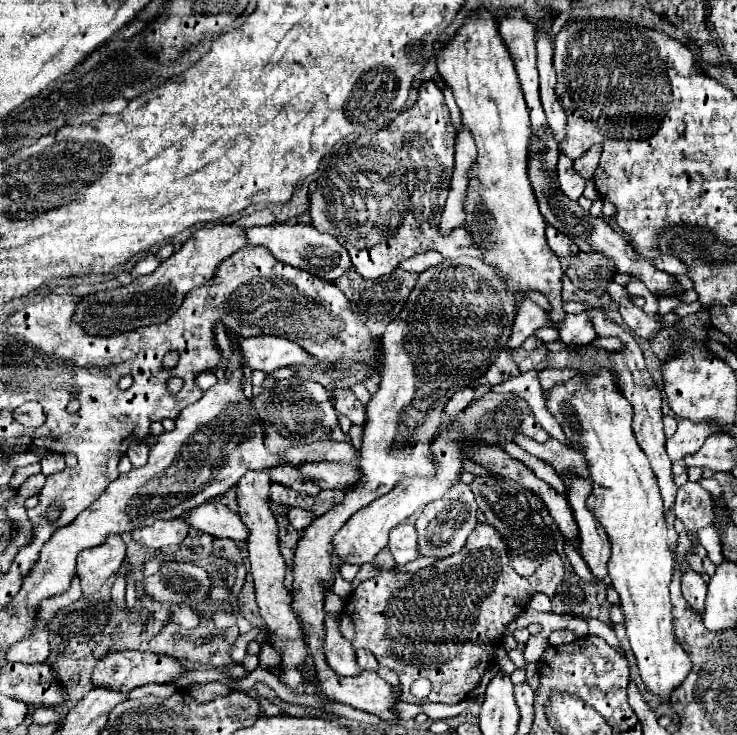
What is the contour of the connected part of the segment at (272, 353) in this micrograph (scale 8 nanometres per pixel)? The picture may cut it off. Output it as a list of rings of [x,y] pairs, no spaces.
[[[252,336],[240,340],[246,364],[252,370],[272,372],[276,368],[302,364],[310,354],[296,342],[280,336]]]

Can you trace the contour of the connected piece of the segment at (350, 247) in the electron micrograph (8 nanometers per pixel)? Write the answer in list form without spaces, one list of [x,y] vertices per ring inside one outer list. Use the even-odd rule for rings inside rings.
[[[426,80],[418,88],[416,104],[402,110],[384,130],[356,136],[346,142],[342,140],[322,160],[322,170],[314,182],[314,190],[310,192],[312,224],[318,232],[332,234],[348,250],[352,267],[364,276],[364,280],[375,281],[379,287],[383,277],[389,276],[392,270],[394,272],[402,260],[428,250],[438,250],[444,258],[456,258],[462,254],[476,258],[484,256],[484,250],[472,240],[466,227],[457,228],[448,238],[440,238],[440,234],[436,234],[452,176],[454,138],[456,132],[444,94],[432,80]]]

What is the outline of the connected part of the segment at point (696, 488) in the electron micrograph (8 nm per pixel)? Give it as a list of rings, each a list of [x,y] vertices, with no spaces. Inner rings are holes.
[[[686,482],[678,488],[674,514],[690,532],[698,532],[704,526],[712,524],[712,510],[708,510],[710,492],[706,492],[698,482]]]

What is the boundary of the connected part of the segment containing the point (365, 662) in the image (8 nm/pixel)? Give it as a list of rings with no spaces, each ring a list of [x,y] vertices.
[[[356,650],[356,664],[358,664],[362,670],[376,670],[376,668],[378,668],[378,662],[376,662],[376,658],[372,656],[370,650]]]

